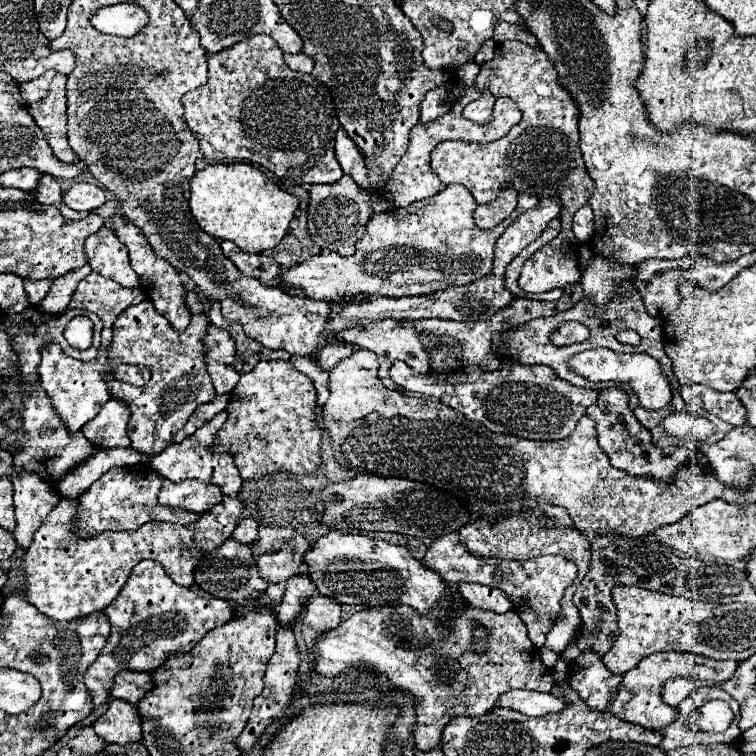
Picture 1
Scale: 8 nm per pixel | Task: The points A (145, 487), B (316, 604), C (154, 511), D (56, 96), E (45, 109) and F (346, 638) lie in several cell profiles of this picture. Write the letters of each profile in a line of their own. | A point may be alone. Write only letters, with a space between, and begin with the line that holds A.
A C
B
D E
F

